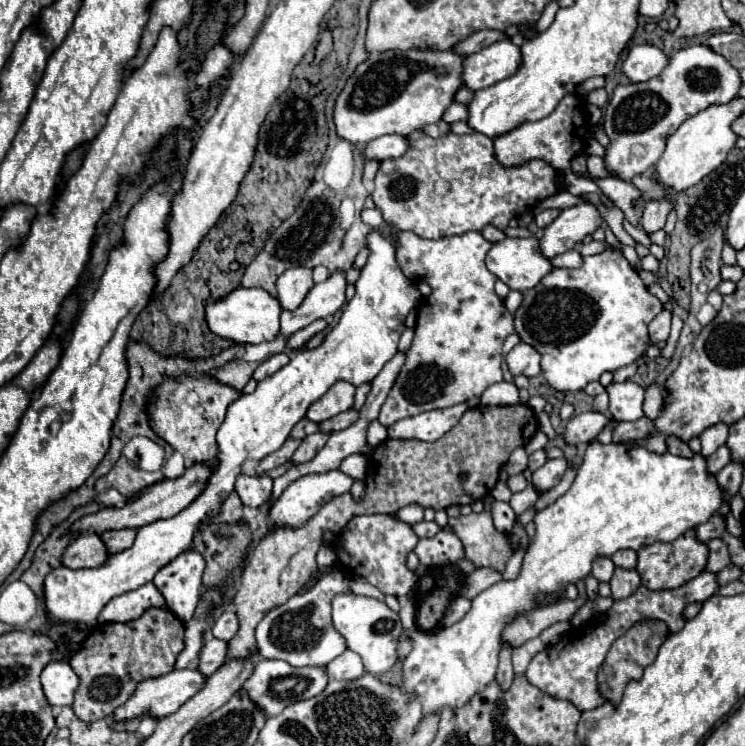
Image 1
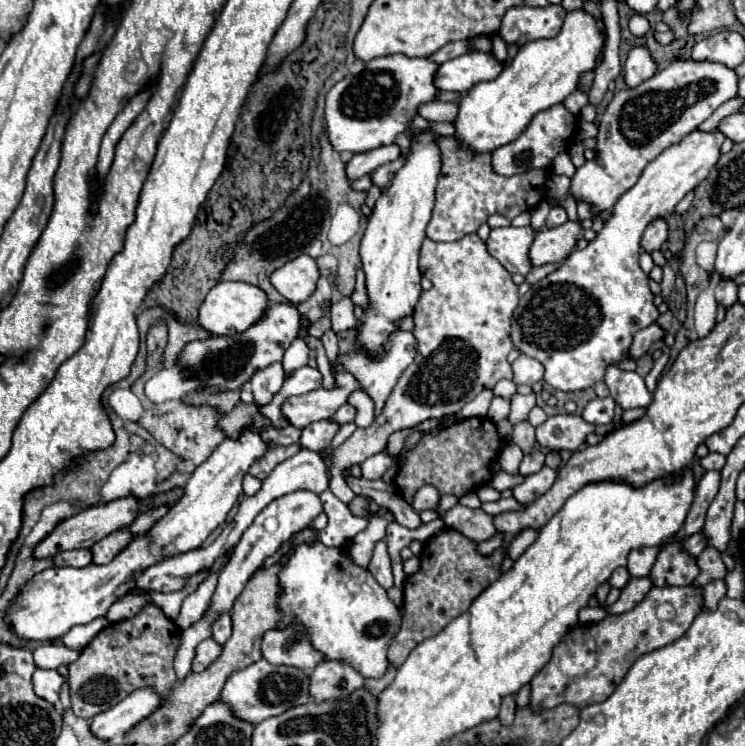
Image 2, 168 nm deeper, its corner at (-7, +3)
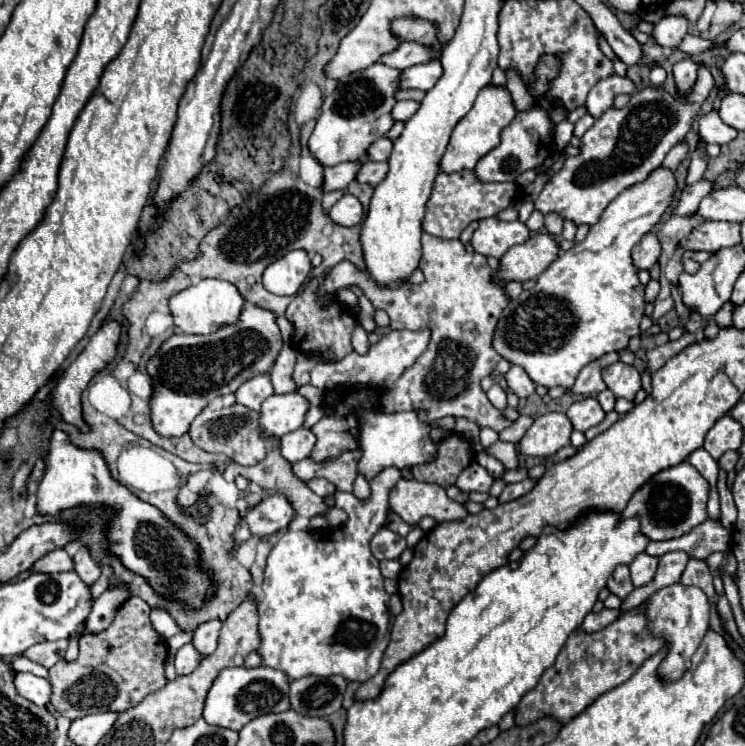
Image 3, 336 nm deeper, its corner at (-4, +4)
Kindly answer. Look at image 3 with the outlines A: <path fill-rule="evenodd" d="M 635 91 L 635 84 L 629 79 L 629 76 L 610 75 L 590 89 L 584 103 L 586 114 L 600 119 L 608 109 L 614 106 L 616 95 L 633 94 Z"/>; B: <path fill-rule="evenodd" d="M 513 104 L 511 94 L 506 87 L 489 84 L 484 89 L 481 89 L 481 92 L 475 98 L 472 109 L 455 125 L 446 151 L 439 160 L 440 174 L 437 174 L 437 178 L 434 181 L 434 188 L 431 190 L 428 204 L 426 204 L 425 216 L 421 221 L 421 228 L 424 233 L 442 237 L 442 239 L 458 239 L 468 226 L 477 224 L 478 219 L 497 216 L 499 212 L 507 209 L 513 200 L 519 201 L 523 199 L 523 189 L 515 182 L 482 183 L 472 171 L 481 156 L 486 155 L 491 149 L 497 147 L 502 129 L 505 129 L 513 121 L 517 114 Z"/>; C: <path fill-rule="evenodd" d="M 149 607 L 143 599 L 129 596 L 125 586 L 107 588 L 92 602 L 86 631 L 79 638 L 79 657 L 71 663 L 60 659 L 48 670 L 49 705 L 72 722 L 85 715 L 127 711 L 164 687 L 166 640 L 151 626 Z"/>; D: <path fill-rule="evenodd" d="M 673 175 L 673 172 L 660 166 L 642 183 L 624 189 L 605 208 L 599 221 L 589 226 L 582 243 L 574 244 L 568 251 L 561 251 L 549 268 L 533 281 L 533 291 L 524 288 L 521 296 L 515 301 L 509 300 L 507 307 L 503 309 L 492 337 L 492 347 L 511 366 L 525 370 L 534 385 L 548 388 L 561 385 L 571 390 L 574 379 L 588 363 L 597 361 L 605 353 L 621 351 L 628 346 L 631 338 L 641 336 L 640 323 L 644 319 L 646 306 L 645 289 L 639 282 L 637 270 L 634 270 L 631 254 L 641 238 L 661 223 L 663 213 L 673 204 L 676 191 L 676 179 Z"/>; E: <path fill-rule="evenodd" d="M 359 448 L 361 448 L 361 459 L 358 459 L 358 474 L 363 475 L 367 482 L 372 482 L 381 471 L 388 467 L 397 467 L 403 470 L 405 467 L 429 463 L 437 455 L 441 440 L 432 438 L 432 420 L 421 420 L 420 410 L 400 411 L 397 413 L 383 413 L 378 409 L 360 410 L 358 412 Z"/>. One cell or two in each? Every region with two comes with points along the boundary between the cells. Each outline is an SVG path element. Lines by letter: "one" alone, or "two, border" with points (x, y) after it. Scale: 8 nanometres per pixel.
A: one
B: two, border (471, 170), (461, 169), (450, 173), (440, 173)
C: two, border (129, 596), (117, 608), (114, 617), (106, 628), (98, 632), (85, 631)
D: one
E: one

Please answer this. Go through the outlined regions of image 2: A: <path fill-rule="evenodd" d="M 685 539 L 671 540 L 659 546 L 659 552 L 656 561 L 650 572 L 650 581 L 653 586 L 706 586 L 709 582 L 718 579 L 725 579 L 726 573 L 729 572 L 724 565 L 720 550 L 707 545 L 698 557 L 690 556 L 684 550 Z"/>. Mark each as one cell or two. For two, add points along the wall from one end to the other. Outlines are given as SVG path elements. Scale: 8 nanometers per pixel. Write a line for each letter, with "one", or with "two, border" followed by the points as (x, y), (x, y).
A: two, border (697, 557), (696, 563), (699, 567), (699, 574), (693, 580), (693, 583)

